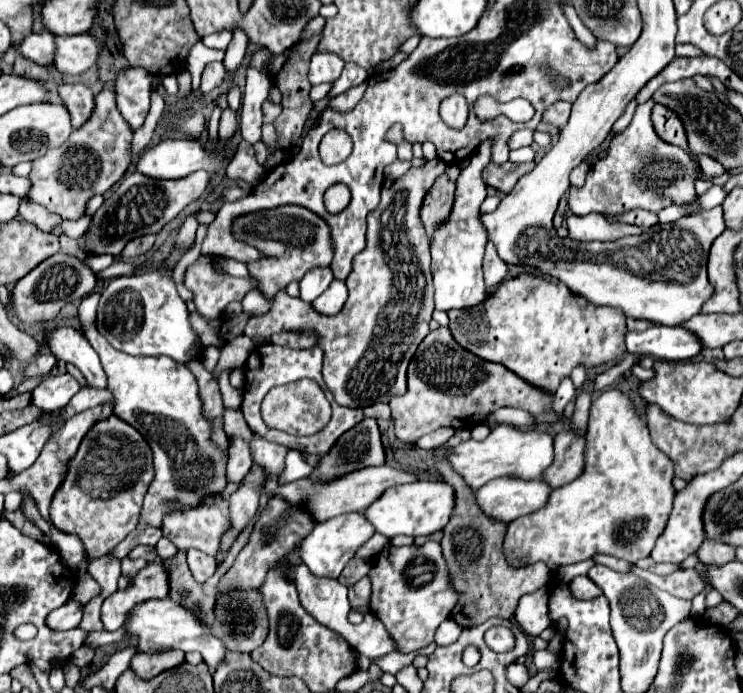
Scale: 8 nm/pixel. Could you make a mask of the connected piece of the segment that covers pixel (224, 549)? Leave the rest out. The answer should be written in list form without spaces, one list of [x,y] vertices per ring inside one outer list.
[[[256,465],[252,467],[248,479],[240,485],[236,493],[230,495],[230,529],[220,539],[220,551],[216,555],[216,563],[220,565],[224,557],[228,555],[232,543],[238,539],[242,529],[254,519],[258,511],[258,499],[260,499],[260,487],[264,483],[266,475]]]

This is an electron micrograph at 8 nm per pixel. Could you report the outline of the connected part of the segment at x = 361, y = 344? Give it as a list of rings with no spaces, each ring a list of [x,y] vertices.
[[[430,159],[422,167],[410,167],[400,179],[392,183],[390,189],[382,189],[382,201],[376,211],[368,215],[368,247],[364,253],[356,255],[352,273],[348,275],[348,291],[350,297],[344,309],[334,317],[322,317],[312,309],[312,305],[302,299],[294,299],[280,290],[276,295],[274,307],[264,315],[250,319],[244,327],[244,335],[248,335],[256,345],[264,345],[270,341],[270,335],[280,331],[318,331],[318,347],[324,349],[324,381],[330,387],[334,401],[342,407],[358,409],[368,407],[372,403],[388,403],[396,395],[404,395],[406,391],[406,367],[414,357],[420,341],[428,335],[428,323],[434,311],[434,287],[430,273],[430,249],[428,235],[420,221],[422,201],[436,181],[442,175],[446,163],[442,159]]]

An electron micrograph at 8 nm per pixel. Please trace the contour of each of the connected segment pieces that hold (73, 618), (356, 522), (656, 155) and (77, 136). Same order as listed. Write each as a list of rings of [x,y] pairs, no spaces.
[[[70,599],[56,611],[50,611],[50,615],[46,617],[46,625],[54,631],[68,631],[74,629],[80,623],[80,619],[82,619],[82,607]]]
[[[360,513],[338,515],[336,519],[330,519],[330,521],[324,521],[324,523],[314,525],[312,533],[300,543],[298,553],[300,553],[302,561],[304,561],[304,565],[316,577],[332,577],[332,579],[338,579],[338,575],[342,573],[344,565],[354,557],[354,553],[358,551],[358,547],[364,545],[372,535],[374,535],[372,525]]]
[[[654,101],[636,107],[636,113],[630,125],[612,137],[610,151],[606,159],[598,161],[590,167],[586,175],[584,187],[570,185],[568,203],[574,215],[588,213],[624,213],[630,209],[648,209],[652,213],[662,211],[674,203],[686,203],[696,197],[694,181],[696,181],[696,163],[688,159],[688,153],[676,145],[664,143],[650,121],[650,111]]]
[[[104,87],[100,93],[96,93],[94,111],[88,123],[74,129],[66,143],[32,161],[32,171],[28,175],[28,199],[46,207],[50,213],[58,213],[62,219],[78,219],[84,213],[88,199],[106,193],[128,169],[132,161],[132,137],[132,127],[126,123],[120,111],[116,111],[112,87]]]

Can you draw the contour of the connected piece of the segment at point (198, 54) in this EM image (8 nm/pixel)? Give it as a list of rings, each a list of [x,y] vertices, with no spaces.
[[[200,41],[190,49],[188,53],[188,63],[186,63],[186,69],[190,71],[192,75],[192,87],[198,89],[200,87],[200,75],[206,67],[206,63],[212,63],[212,61],[222,61],[224,59],[224,51],[214,51],[214,49],[208,49],[204,47]]]

